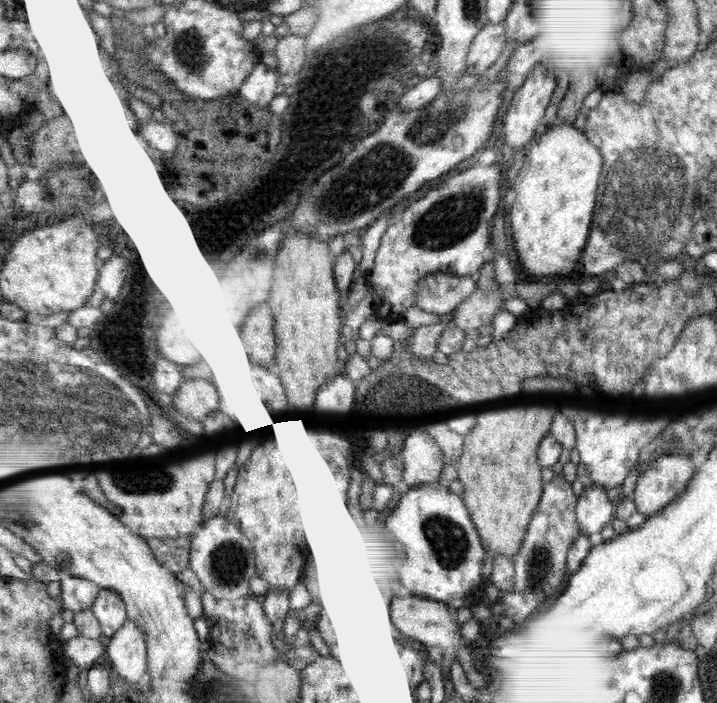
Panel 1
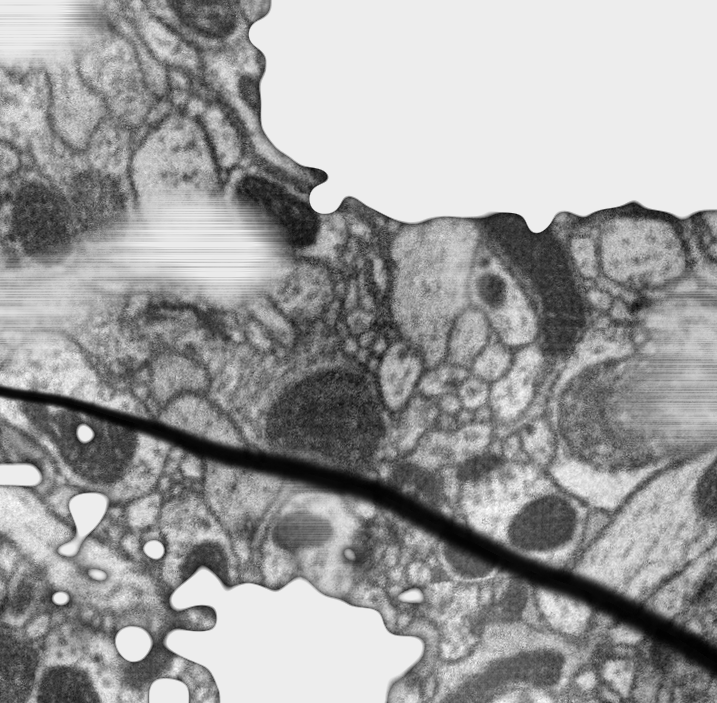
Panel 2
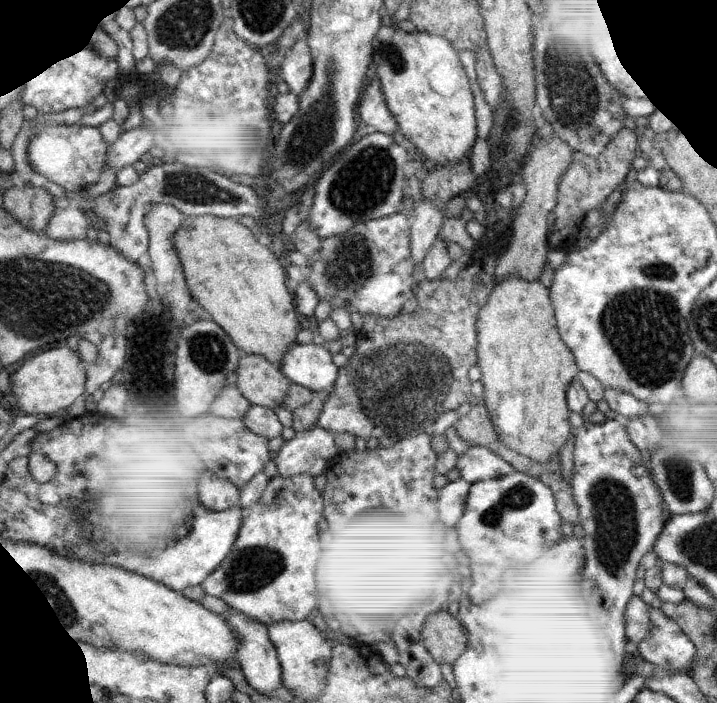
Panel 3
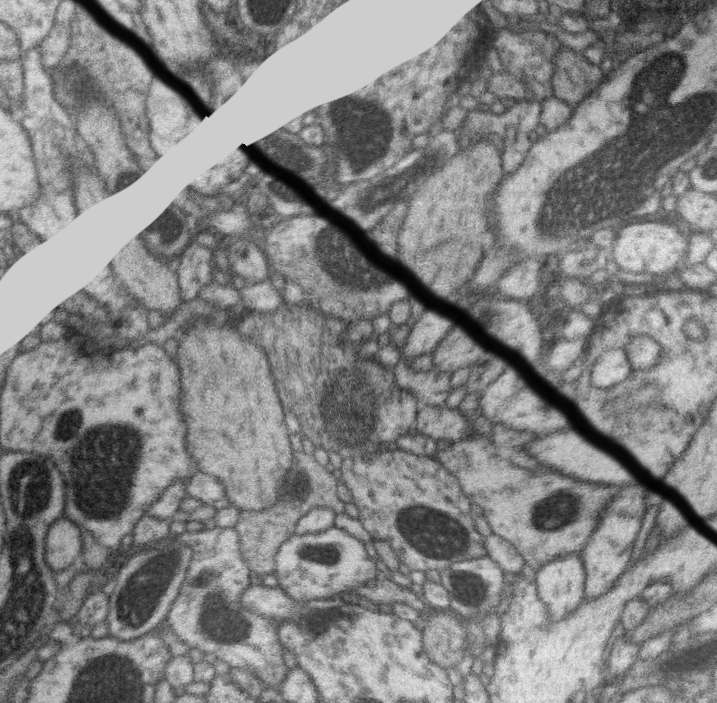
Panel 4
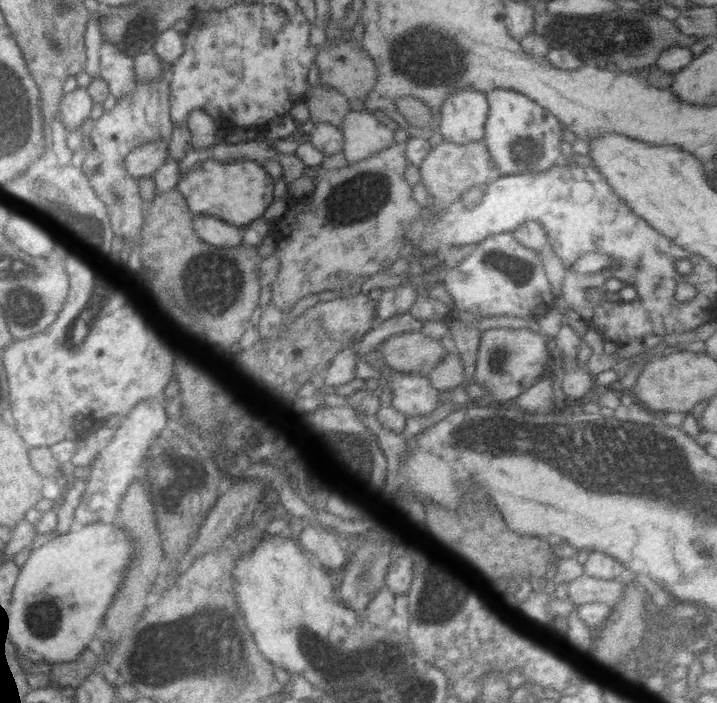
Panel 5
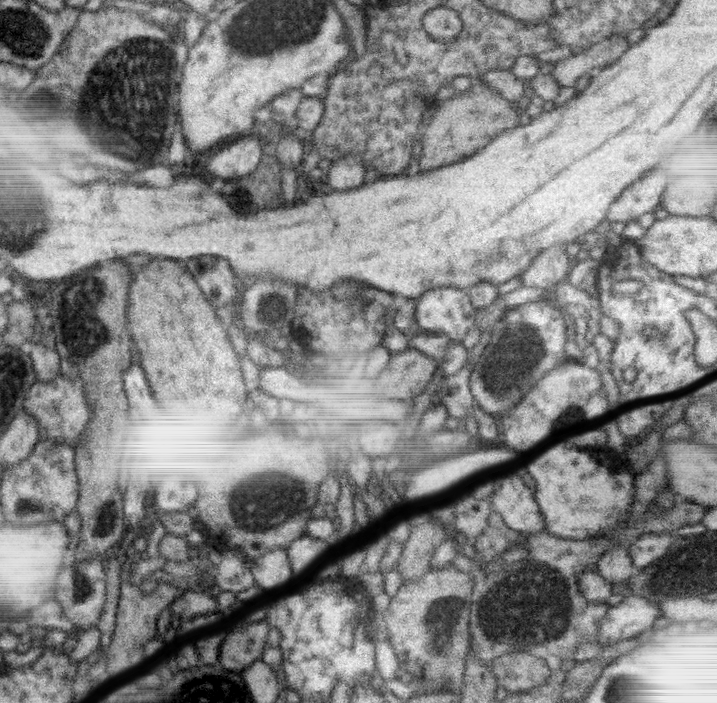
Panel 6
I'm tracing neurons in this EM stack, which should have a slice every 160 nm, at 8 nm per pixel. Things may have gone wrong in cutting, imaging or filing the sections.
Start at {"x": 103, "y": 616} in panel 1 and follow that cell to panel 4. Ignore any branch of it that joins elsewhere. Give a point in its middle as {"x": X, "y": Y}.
{"x": 606, "y": 554}

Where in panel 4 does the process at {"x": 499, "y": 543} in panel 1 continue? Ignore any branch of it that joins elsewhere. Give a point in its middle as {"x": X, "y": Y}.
{"x": 240, "y": 429}

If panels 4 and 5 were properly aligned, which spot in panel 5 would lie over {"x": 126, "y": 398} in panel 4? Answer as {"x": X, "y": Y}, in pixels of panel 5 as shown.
{"x": 127, "y": 356}

